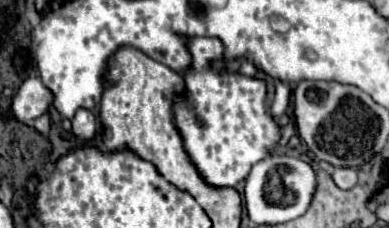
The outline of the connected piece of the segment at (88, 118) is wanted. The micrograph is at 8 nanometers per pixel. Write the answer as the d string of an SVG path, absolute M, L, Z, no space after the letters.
M79 110L73 118L73 134L83 140L91 140L97 130L97 120L91 110Z

